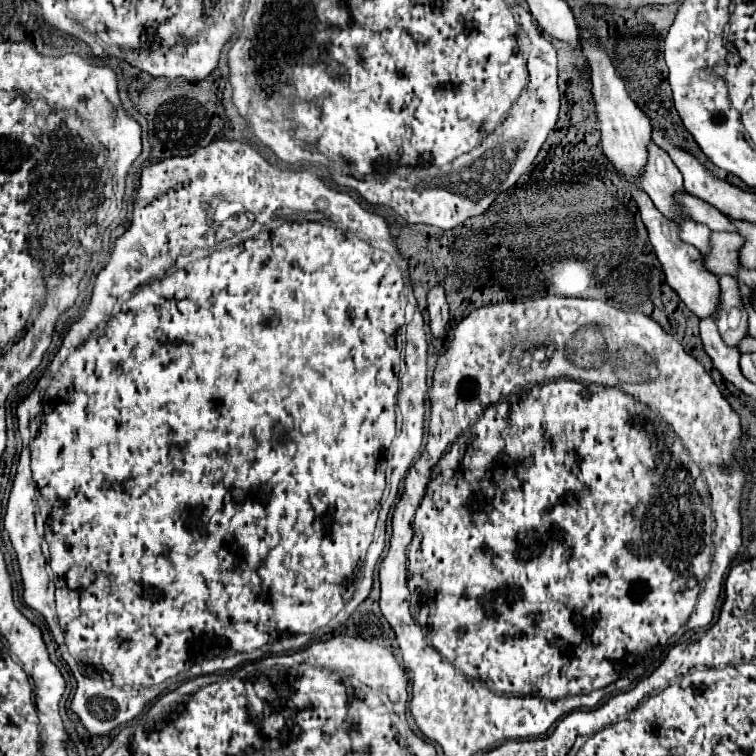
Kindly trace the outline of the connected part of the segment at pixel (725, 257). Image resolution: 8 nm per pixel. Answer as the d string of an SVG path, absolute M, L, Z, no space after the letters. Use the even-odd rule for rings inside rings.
M712 232L712 250L710 254L704 258L706 268L716 274L738 274L738 266L740 266L740 248L744 244L744 236L736 234L736 232Z

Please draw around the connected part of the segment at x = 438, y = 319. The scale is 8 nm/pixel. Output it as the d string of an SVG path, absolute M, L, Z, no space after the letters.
M440 284L432 286L428 292L428 312L430 312L430 328L436 338L442 338L448 326L448 304L444 298L444 288Z

